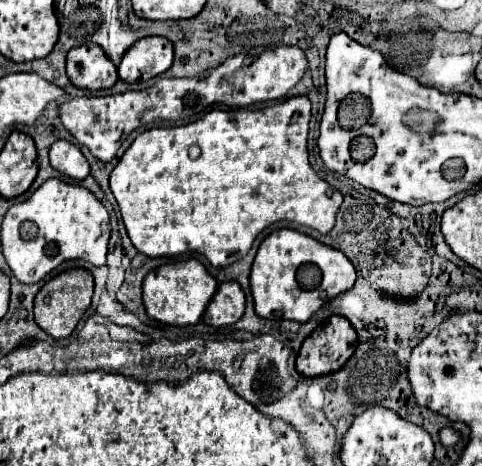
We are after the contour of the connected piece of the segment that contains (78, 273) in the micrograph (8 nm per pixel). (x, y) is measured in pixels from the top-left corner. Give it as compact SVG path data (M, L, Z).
M72 268L72 270L66 270L62 274L54 276L52 280L48 280L42 286L42 290L36 296L36 302L34 302L34 318L36 318L36 324L44 332L48 332L52 338L70 336L72 330L76 328L76 324L80 322L80 318L84 316L84 312L90 306L92 290L94 290L94 278L84 268Z

